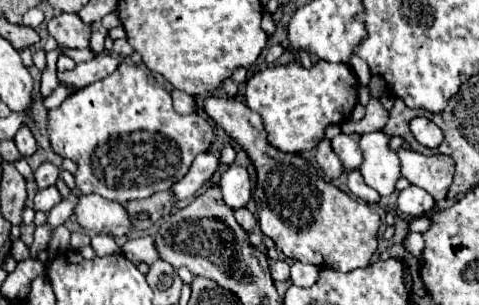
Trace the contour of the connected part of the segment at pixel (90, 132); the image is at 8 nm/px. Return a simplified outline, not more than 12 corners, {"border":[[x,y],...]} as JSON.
{"border":[[135,63],[49,111],[77,187],[31,257],[79,193],[125,205],[167,191],[211,147]]}

